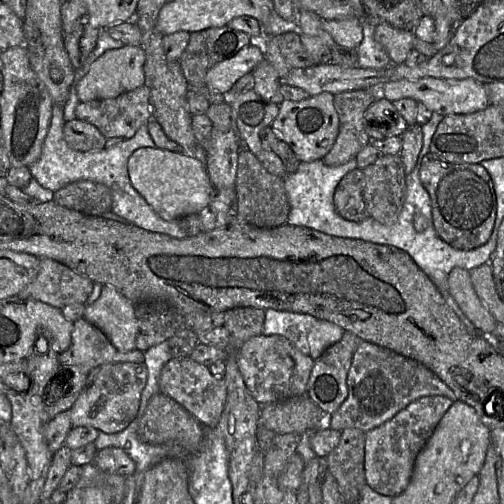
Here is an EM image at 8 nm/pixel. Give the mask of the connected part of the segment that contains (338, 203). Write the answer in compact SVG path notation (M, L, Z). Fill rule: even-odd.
M354 169L339 182L333 196L335 211L344 220L361 222L369 218L363 197L364 173Z

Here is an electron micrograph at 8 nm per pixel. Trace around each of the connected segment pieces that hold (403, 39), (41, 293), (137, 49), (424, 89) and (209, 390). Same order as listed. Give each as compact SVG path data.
M383 22L375 28L374 39L389 55L392 65L403 64L414 49L415 35Z
M40 258L39 271L35 279L30 282L17 296L22 299L32 299L44 302L62 309L74 303L86 303L93 290L93 281L71 269L67 265L50 258Z
M124 45L121 48L107 50L91 64L88 73L77 83L76 91L79 101L90 102L115 98L143 86L144 63L145 51L139 45Z
M425 77L417 80L397 80L391 81L379 87L382 97L394 102L403 98L411 98L417 103L424 104L431 112L436 112L443 116L452 114L469 114L483 110L490 105L485 84L473 78L466 79L446 79Z
M190 357L173 358L161 370L159 389L160 393L179 403L204 427L215 428L218 424L226 403L227 386L224 377L214 376L209 366L197 363Z

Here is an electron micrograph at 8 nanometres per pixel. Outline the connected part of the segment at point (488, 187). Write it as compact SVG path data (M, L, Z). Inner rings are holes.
M429 151L422 159L419 177L430 195L434 228L443 241L459 250L472 250L489 240L496 221L497 200L493 179L480 163L448 163Z

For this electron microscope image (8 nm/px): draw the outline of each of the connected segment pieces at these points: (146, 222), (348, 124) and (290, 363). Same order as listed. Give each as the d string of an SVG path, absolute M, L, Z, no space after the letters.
M53 104L51 121L41 156L29 167L32 177L42 187L55 192L70 183L82 180L104 184L111 191L111 212L126 219L130 224L150 232L163 233L177 239L187 237L186 232L177 221L167 221L161 218L130 182L127 163L131 154L139 148L155 147L147 124L140 126L131 138L124 139L121 143L109 149L103 148L94 152L81 152L73 150L67 145L63 135L65 122L63 107Z
M370 90L347 91L334 95L334 106L339 117L339 133L331 150L322 158L325 165L339 166L355 158L370 138L364 130L364 117L376 101Z
M258 335L246 341L238 354L238 367L250 394L261 406L306 395L314 360L281 335Z

